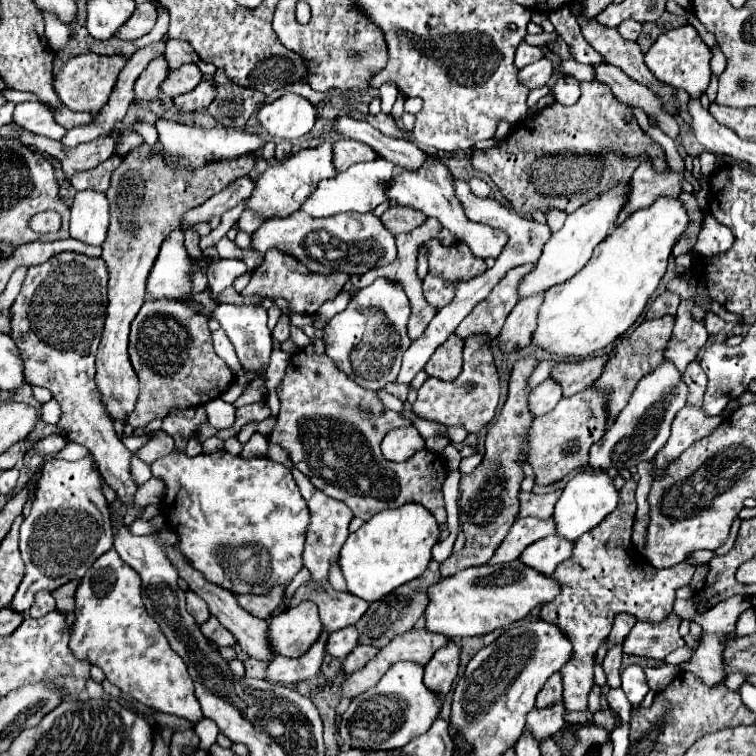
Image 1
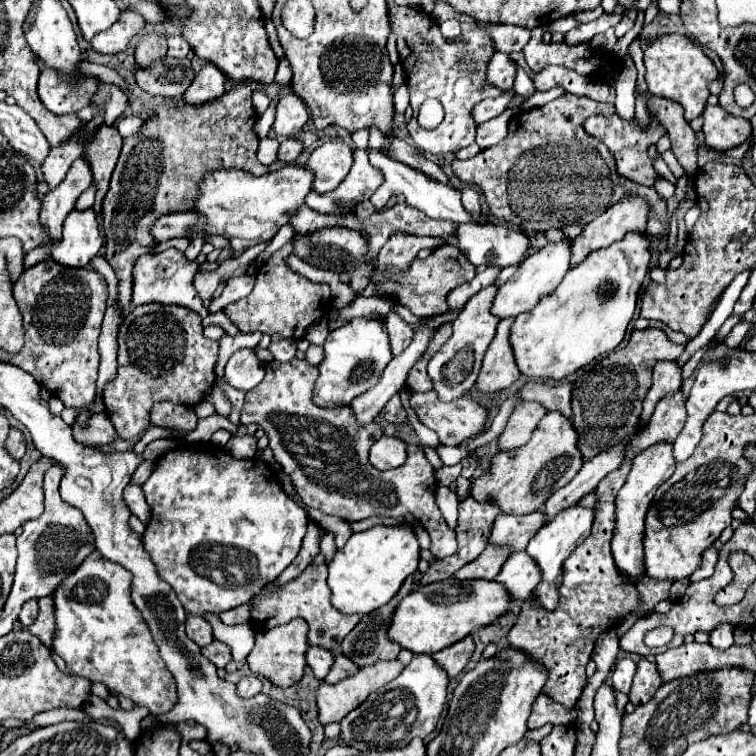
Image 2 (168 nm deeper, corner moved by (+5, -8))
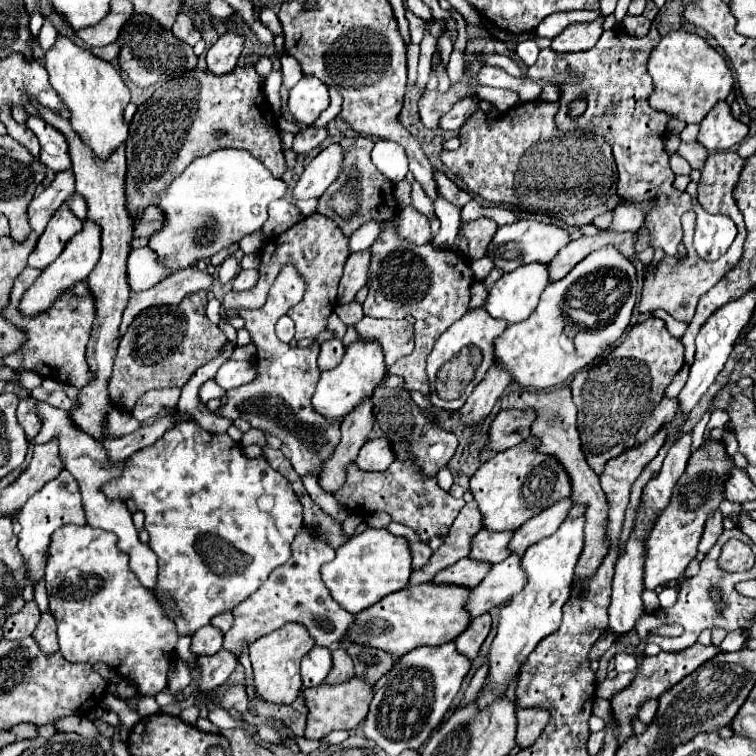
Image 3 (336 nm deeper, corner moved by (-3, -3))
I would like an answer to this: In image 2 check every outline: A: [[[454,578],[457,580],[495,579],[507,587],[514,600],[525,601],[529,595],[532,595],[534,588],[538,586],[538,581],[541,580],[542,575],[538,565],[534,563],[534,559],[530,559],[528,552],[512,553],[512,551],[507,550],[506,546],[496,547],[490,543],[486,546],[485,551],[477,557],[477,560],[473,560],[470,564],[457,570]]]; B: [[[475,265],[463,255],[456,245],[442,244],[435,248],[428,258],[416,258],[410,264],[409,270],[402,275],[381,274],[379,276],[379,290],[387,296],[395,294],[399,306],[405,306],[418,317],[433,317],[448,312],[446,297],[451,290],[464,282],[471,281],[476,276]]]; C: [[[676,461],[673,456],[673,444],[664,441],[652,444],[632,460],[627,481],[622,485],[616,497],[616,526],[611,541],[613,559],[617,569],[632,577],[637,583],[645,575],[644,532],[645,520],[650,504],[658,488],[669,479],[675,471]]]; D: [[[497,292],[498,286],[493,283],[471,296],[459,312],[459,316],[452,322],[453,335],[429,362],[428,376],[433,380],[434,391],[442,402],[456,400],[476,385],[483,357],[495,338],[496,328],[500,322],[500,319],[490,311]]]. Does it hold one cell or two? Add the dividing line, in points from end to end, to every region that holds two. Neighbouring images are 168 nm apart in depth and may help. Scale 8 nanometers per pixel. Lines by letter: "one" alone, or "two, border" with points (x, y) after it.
A: two, border (512, 553), (501, 565), (495, 578)
B: one
C: one
D: one

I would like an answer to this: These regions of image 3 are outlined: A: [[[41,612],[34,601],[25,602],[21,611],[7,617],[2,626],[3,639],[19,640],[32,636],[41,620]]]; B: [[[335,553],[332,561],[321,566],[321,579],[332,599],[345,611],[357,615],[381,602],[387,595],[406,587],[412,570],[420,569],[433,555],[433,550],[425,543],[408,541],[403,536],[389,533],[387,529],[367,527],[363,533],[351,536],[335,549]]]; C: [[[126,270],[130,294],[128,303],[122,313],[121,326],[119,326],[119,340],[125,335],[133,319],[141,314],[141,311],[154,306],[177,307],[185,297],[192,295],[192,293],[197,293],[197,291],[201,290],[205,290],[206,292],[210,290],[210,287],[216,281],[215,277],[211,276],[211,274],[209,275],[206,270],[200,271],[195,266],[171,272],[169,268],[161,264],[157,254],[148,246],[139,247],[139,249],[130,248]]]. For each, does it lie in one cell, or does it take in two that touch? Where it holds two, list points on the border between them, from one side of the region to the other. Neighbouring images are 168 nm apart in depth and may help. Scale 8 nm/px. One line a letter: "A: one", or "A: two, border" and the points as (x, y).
A: one
B: two, border (408, 541), (411, 555), (412, 569)
C: two, border (171, 272), (167, 277), (148, 289), (130, 292)

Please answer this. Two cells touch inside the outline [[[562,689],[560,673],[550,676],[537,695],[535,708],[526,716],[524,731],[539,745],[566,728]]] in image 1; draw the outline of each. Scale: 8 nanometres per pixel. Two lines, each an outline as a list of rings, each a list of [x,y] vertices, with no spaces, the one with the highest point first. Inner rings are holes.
[[[560,673],[550,676],[538,693],[535,707],[538,709],[553,707],[559,703],[563,703],[562,677]]]
[[[563,703],[543,709],[535,707],[526,716],[524,731],[534,739],[535,743],[541,745],[559,730],[566,728],[567,722],[564,720],[566,711]]]

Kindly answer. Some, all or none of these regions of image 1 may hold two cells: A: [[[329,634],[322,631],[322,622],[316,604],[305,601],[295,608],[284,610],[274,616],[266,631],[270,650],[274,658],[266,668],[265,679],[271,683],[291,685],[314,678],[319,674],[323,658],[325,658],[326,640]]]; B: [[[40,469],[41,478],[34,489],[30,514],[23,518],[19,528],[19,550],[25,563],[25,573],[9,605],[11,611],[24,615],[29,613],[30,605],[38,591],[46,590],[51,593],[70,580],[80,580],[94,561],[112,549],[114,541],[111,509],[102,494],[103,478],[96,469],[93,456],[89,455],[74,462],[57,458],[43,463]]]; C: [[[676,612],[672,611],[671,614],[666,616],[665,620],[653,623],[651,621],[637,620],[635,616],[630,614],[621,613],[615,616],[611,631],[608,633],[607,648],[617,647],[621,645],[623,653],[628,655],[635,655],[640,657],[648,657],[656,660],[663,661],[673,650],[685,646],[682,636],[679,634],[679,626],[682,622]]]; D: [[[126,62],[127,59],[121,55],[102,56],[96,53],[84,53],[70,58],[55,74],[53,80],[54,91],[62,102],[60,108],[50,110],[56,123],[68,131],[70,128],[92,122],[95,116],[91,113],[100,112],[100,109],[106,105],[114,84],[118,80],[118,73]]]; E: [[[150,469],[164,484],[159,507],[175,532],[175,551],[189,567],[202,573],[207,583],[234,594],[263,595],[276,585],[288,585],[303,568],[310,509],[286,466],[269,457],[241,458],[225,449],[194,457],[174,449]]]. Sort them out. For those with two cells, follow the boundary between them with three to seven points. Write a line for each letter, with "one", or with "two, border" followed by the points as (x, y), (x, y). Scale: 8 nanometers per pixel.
A: two, border (322, 631), (317, 640), (302, 655), (298, 657), (275, 655)
B: one
C: two, border (637, 620), (622, 640), (622, 644)
D: two, border (62, 105), (74, 111), (87, 111), (90, 113)
E: one

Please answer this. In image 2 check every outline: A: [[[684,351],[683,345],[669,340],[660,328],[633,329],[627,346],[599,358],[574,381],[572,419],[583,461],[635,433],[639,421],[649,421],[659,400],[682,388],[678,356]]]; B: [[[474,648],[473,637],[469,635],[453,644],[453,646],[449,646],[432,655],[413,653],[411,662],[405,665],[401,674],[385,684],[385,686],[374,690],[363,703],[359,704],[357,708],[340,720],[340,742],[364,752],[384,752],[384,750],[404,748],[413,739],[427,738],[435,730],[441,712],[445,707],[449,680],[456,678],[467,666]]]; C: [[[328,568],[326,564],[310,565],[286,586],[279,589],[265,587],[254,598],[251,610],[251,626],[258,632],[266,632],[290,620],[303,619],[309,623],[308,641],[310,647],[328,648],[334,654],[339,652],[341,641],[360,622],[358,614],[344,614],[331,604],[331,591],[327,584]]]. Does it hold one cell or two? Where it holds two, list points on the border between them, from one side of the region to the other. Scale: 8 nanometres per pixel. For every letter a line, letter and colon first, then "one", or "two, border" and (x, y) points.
A: two, border (677, 360), (659, 359), (652, 367), (651, 384), (641, 404), (640, 420)
B: two, border (432, 655), (432, 659), (449, 679)
C: one

